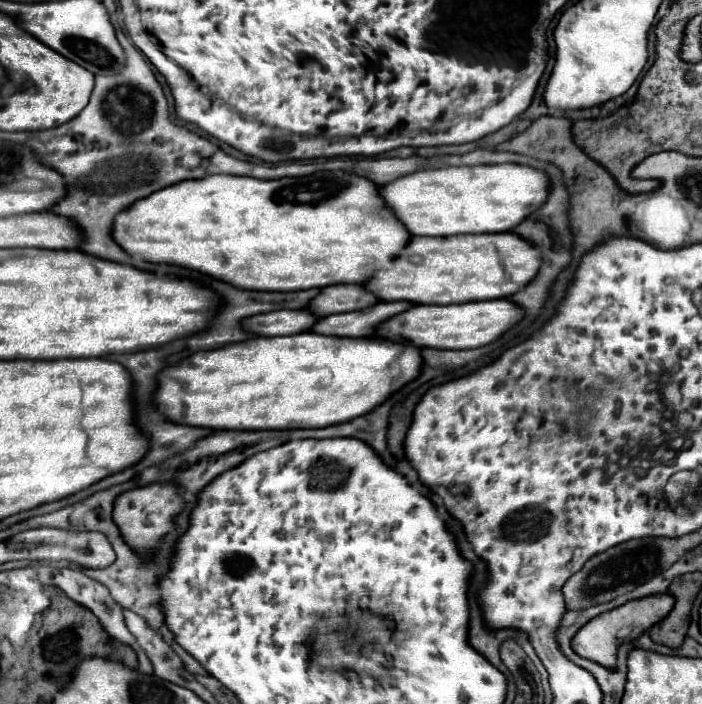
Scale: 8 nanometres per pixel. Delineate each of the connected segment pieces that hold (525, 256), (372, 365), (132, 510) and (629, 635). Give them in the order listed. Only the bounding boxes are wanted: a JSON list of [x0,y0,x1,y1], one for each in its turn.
[[367,232,543,304],[157,332,423,430],[113,484,181,556],[573,594,675,668]]

